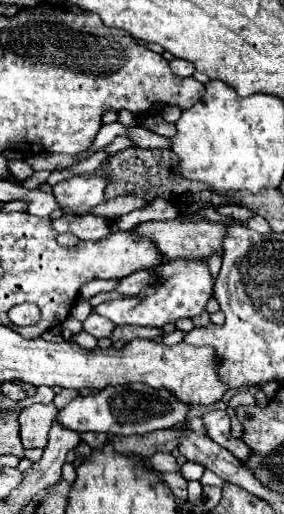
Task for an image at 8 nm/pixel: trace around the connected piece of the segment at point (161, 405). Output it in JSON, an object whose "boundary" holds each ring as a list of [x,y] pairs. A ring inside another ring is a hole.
{"boundary":[[[123,384],[123,386],[107,386],[97,394],[77,396],[71,400],[59,414],[59,422],[75,432],[105,432],[109,436],[131,436],[131,434],[147,434],[163,428],[173,428],[175,424],[187,418],[191,410],[189,404],[183,404],[167,390],[155,390],[147,384]]]}

